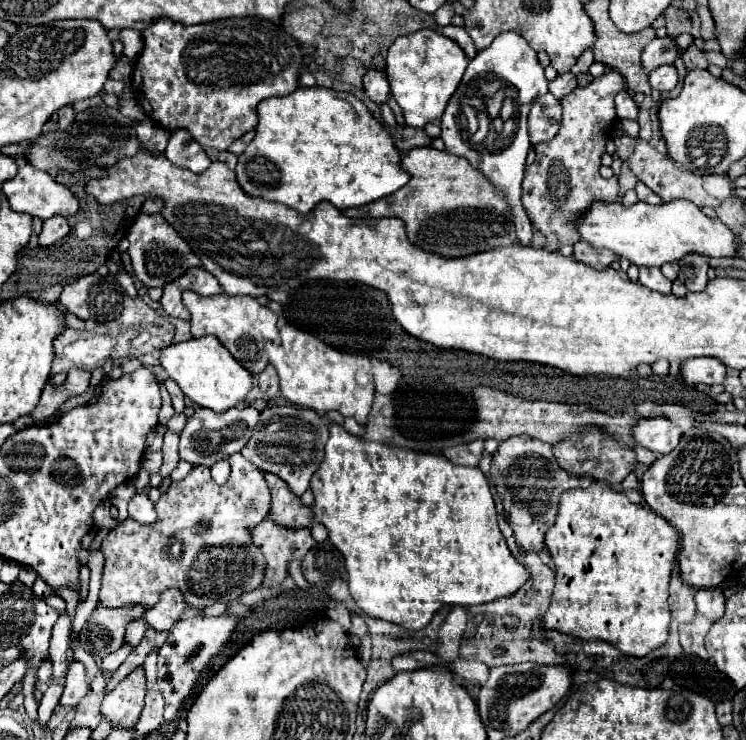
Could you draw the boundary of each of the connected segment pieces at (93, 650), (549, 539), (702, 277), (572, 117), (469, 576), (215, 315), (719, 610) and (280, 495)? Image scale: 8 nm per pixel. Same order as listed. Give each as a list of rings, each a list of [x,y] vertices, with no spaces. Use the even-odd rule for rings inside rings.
[[[97,606],[83,626],[79,640],[87,654],[105,658],[115,652],[125,642],[125,626],[143,616],[143,606],[127,606],[127,608],[105,608]]]
[[[591,484],[587,488],[573,488],[573,490],[563,492],[555,522],[545,534],[545,544],[547,544],[549,554],[553,558],[553,564],[555,564],[555,592],[551,596],[551,604],[547,608],[547,612],[543,616],[545,628],[557,630],[557,632],[563,632],[563,634],[571,634],[571,636],[577,636],[577,638],[599,638],[599,640],[605,640],[605,642],[613,644],[621,652],[631,654],[631,656],[645,656],[651,650],[655,650],[655,648],[659,648],[667,642],[669,620],[671,620],[669,602],[667,602],[667,598],[669,598],[669,578],[671,578],[671,572],[673,572],[673,566],[675,566],[673,564],[675,556],[679,552],[679,532],[665,518],[657,516],[647,506],[631,504],[623,492],[613,492],[613,490],[609,490],[609,486]]]
[[[689,254],[681,260],[681,274],[679,280],[685,284],[685,288],[689,292],[699,292],[707,286],[707,258],[697,256],[697,254]]]
[[[609,68],[605,76],[595,78],[587,88],[575,88],[571,94],[561,98],[563,122],[557,136],[551,142],[535,146],[537,158],[525,170],[521,200],[533,228],[547,238],[547,252],[557,252],[563,244],[579,242],[579,232],[567,224],[575,212],[587,212],[595,200],[607,204],[617,200],[617,178],[603,178],[599,174],[599,158],[605,152],[605,142],[609,140],[611,126],[617,118],[613,98],[623,88],[623,76],[613,68]]]
[[[331,424],[329,432],[331,432],[331,436],[329,436],[329,442],[325,446],[325,460],[311,480],[311,490],[315,494],[313,510],[315,510],[315,520],[327,528],[331,544],[335,544],[335,548],[339,548],[339,552],[345,558],[345,566],[349,572],[349,590],[351,590],[351,596],[355,598],[357,606],[363,612],[367,612],[373,618],[395,622],[395,624],[409,628],[409,630],[421,630],[431,622],[433,614],[445,604],[453,604],[453,606],[487,604],[487,602],[493,602],[499,598],[513,596],[529,580],[531,574],[527,572],[527,568],[523,564],[519,564],[513,558],[513,554],[509,552],[507,542],[505,542],[505,538],[497,526],[497,512],[495,512],[495,504],[491,498],[489,482],[479,468],[455,466],[445,456],[437,456],[437,454],[419,454],[419,452],[399,448],[399,446],[391,446],[391,444],[365,442],[365,440],[349,434],[339,424]]]
[[[189,290],[183,292],[183,304],[191,314],[191,334],[195,338],[207,334],[217,336],[221,344],[233,354],[233,358],[255,376],[267,368],[269,360],[263,346],[269,340],[273,344],[279,344],[277,316],[267,306],[261,306],[251,296],[229,296],[229,294],[199,296]]]
[[[701,588],[695,592],[695,604],[697,604],[697,612],[703,614],[709,620],[719,620],[725,612],[725,596],[719,588]]]
[[[263,472],[269,488],[271,488],[271,510],[269,516],[271,520],[275,520],[277,524],[285,526],[285,528],[305,528],[313,524],[313,510],[311,506],[303,506],[299,496],[295,496],[289,486],[275,474]]]

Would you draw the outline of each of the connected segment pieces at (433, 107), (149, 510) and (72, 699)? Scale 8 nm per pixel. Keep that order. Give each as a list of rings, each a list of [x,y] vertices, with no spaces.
[[[419,30],[407,36],[399,36],[387,54],[387,80],[391,84],[391,94],[405,114],[405,122],[411,128],[425,128],[429,122],[441,120],[445,106],[453,92],[457,90],[469,58],[465,52],[435,30]]]
[[[135,494],[129,502],[129,518],[137,520],[139,524],[153,524],[157,520],[155,506],[147,498],[147,494]]]
[[[73,662],[67,672],[67,684],[61,696],[63,706],[77,706],[79,700],[89,692],[87,676],[85,676],[85,666],[81,662]]]

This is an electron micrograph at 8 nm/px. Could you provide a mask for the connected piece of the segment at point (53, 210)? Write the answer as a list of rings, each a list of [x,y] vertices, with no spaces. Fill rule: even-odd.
[[[23,164],[19,166],[19,172],[15,178],[7,180],[3,184],[3,194],[7,196],[9,200],[9,206],[15,210],[15,212],[21,212],[21,214],[29,214],[33,218],[41,218],[41,220],[47,220],[51,216],[63,216],[63,218],[69,218],[77,212],[79,208],[79,202],[77,198],[71,194],[71,190],[63,184],[57,184],[47,172],[43,170],[37,170],[33,168],[31,164]]]

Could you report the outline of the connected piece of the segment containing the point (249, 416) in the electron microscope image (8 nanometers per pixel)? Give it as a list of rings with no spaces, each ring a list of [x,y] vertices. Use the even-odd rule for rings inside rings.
[[[235,406],[229,408],[227,412],[211,412],[207,408],[197,408],[181,432],[179,456],[189,464],[203,464],[203,466],[213,466],[219,460],[227,460],[231,454],[239,452],[247,444],[257,422],[259,422],[259,412],[251,406],[241,406],[241,408]]]

